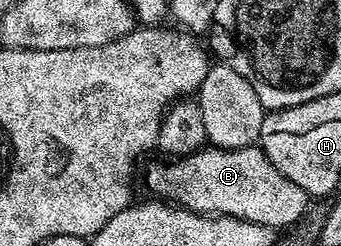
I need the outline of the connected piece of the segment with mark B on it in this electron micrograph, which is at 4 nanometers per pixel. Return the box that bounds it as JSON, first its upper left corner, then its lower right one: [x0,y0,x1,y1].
[144,145,310,228]

